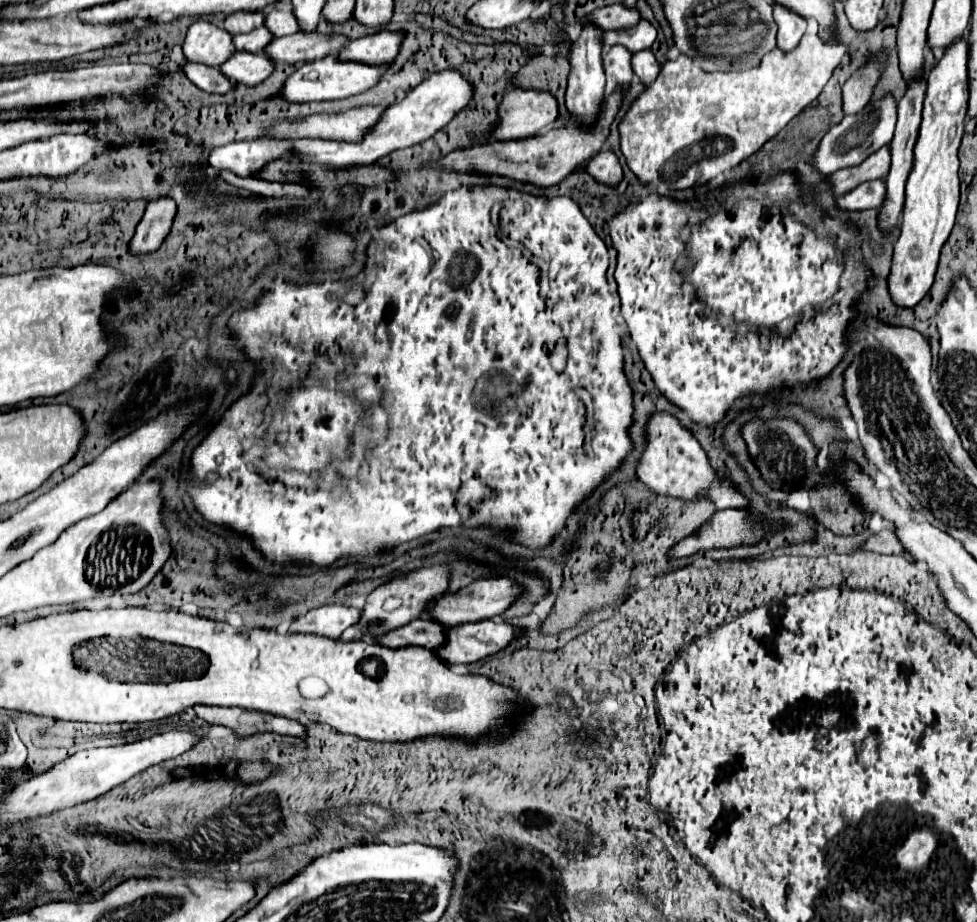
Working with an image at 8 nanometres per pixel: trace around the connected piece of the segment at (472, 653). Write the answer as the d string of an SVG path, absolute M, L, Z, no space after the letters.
M494 620L460 624L446 630L446 644L440 646L440 650L436 650L436 656L440 656L448 664L478 662L490 654L500 652L518 636L518 628L514 628L508 622Z

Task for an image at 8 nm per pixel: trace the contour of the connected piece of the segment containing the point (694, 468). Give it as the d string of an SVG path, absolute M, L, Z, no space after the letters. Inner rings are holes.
M670 412L650 414L646 428L644 428L644 438L646 438L646 450L638 458L636 474L656 494L668 494L668 496L684 498L684 500L694 500L694 498L706 496L708 500L712 500L716 504L718 510L742 508L748 504L746 498L732 486L730 480L718 480L718 476L714 474L714 470L708 464L706 452L698 444L698 440Z

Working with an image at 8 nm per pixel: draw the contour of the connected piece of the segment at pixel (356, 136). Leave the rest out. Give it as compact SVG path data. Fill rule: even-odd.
M354 108L342 114L316 114L298 124L282 122L272 132L272 138L326 138L358 142L382 116L384 108Z

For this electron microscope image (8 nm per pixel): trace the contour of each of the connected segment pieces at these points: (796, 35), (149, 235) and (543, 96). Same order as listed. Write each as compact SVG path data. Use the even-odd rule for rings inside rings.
M774 6L774 20L778 24L778 48L784 52L796 48L806 32L806 20L782 6Z
M160 196L158 200L148 202L146 212L130 242L130 248L140 254L158 250L160 242L164 242L172 226L174 214L176 214L176 202L170 196Z
M510 90L500 102L500 122L488 140L530 138L558 116L556 98L538 90Z

